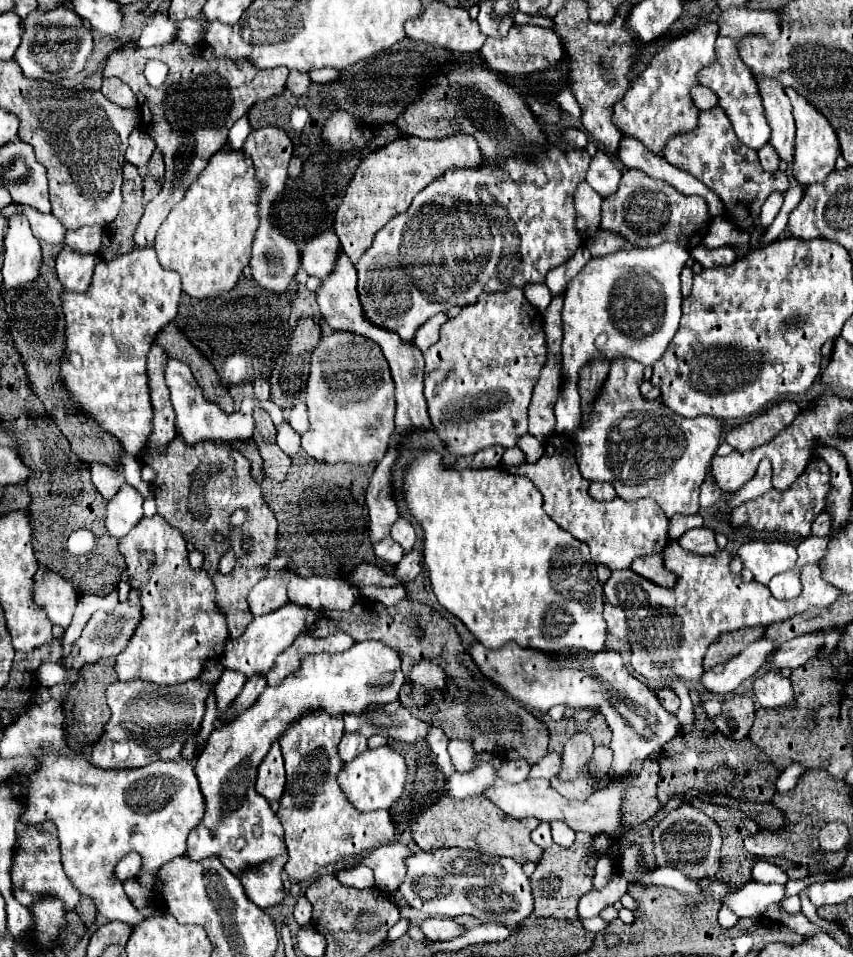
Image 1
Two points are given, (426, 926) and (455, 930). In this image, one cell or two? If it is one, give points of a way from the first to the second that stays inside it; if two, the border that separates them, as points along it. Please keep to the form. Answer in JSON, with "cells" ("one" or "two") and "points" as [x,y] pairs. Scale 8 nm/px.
{"cells":"one","points":[[441,927]]}

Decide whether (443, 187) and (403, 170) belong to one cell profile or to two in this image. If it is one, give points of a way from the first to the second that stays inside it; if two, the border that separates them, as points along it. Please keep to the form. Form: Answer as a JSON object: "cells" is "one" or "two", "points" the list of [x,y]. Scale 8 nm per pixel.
{"cells":"two","points":[[387,223],[395,215],[407,211],[413,199],[427,185],[430,185],[441,175],[444,175],[445,171],[452,168],[478,167],[484,158]]}

